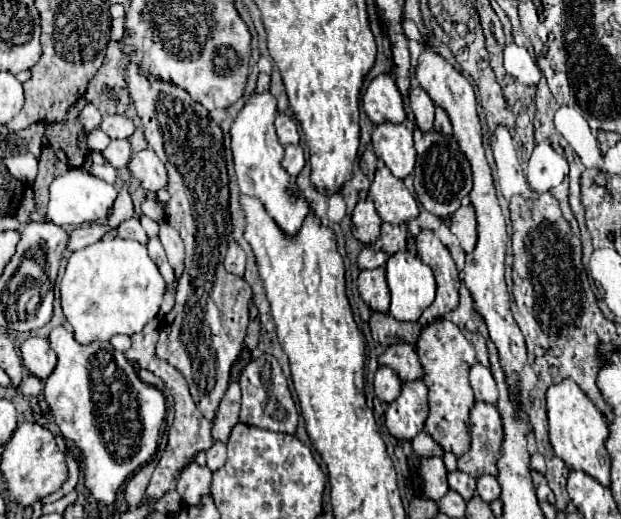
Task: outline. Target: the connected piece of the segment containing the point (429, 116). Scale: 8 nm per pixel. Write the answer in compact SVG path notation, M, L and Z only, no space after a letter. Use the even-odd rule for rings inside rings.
M414 83L410 91L410 105L416 117L416 125L420 131L430 131L434 125L434 101L428 97L428 93Z

